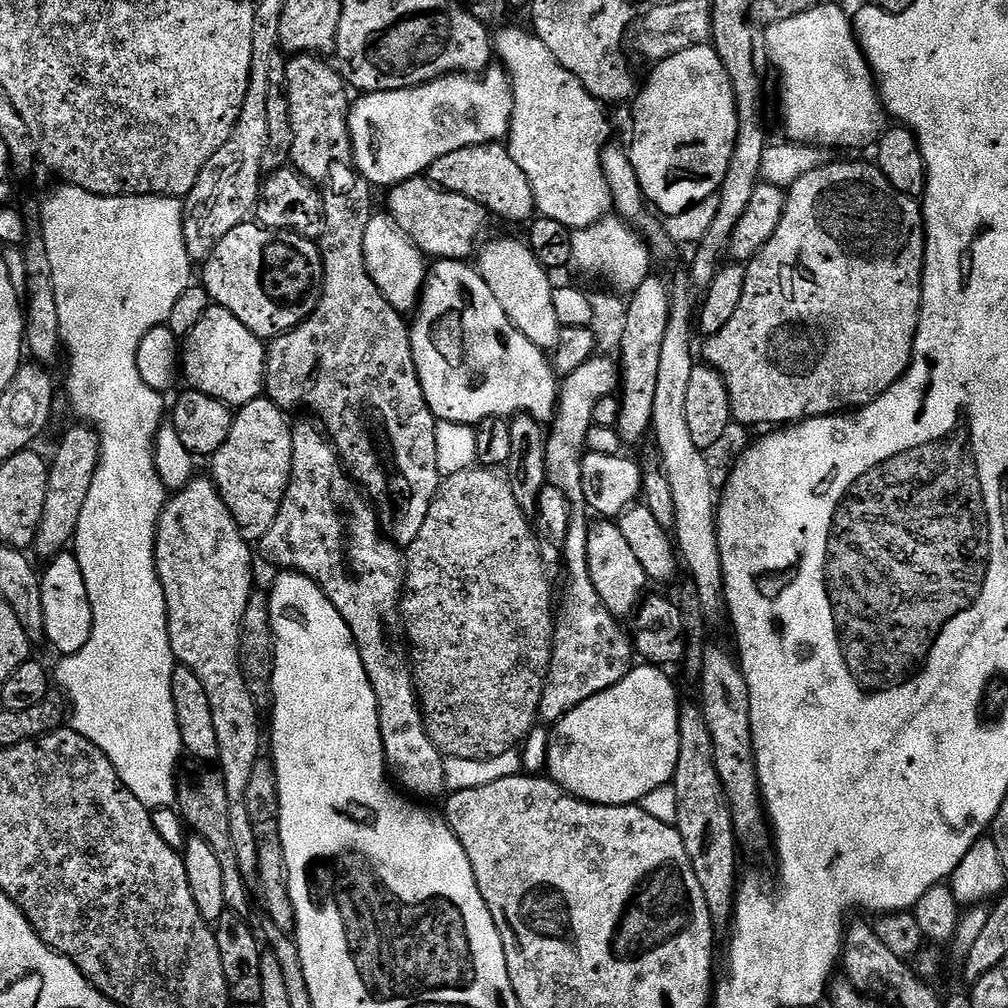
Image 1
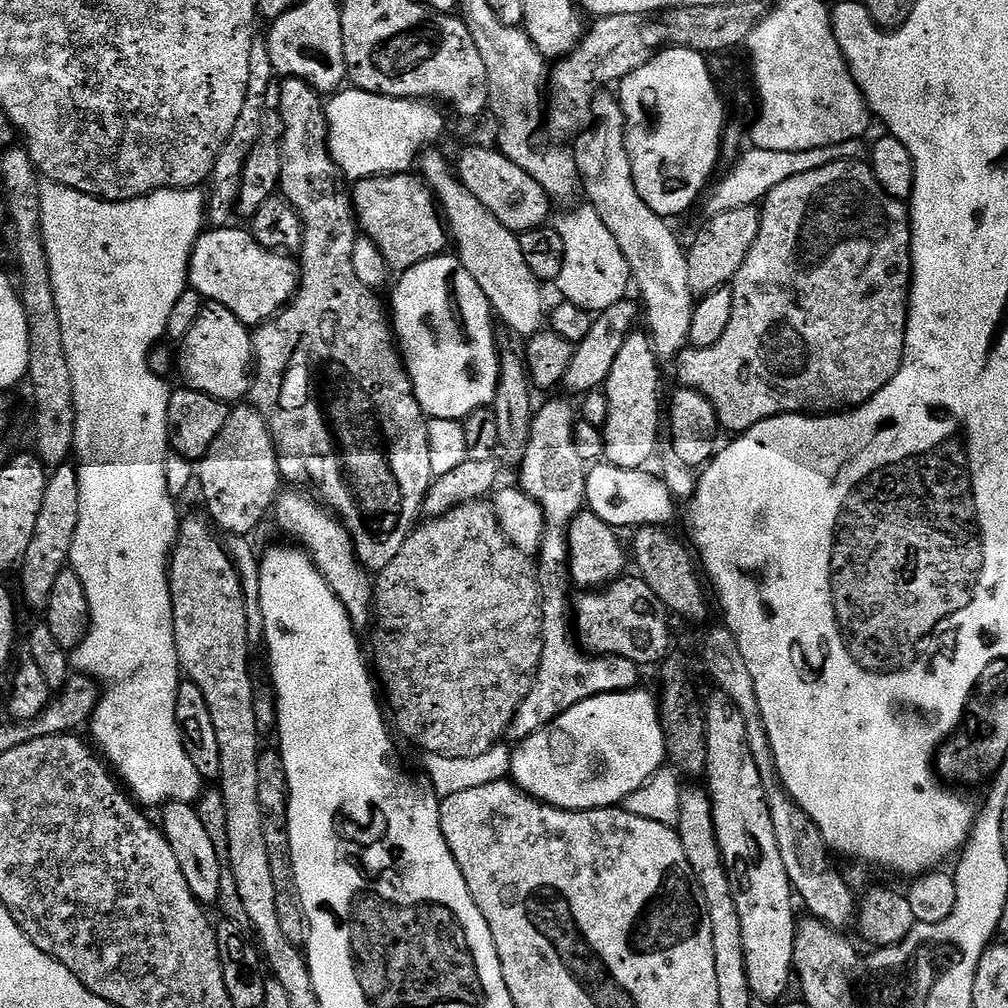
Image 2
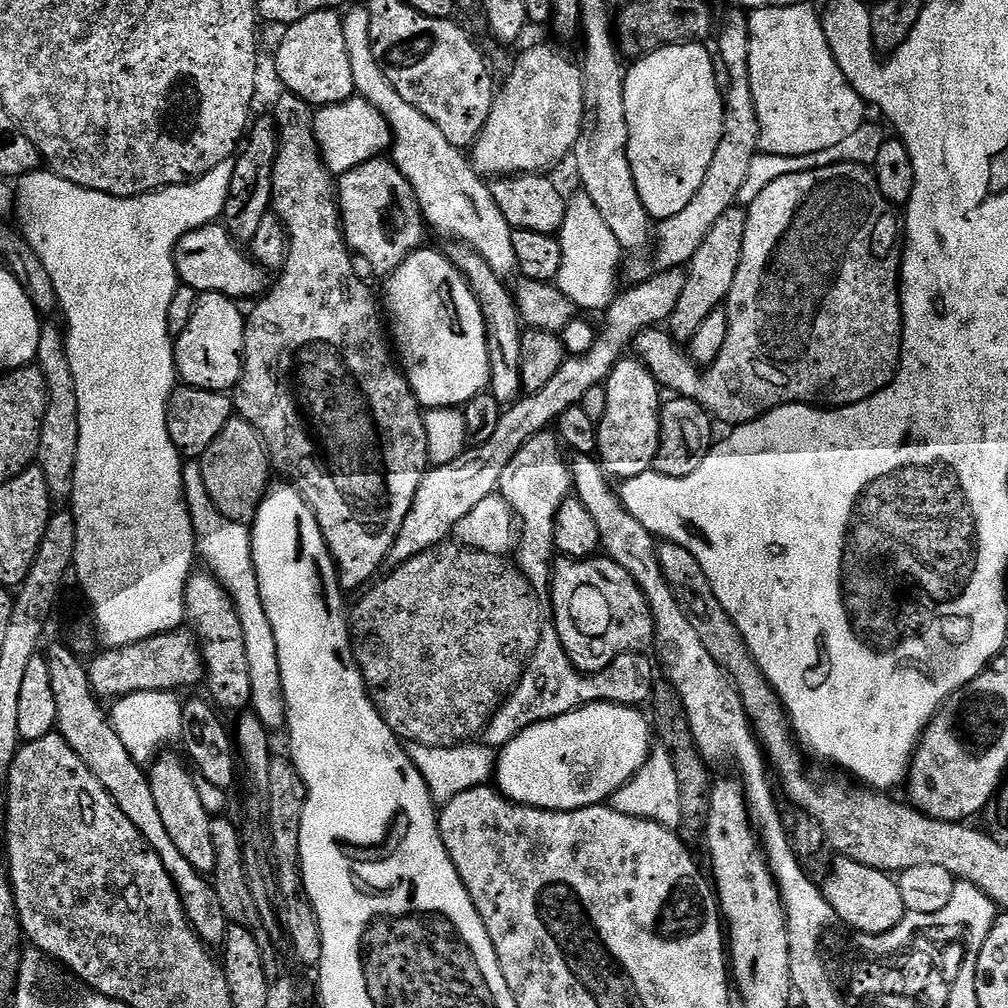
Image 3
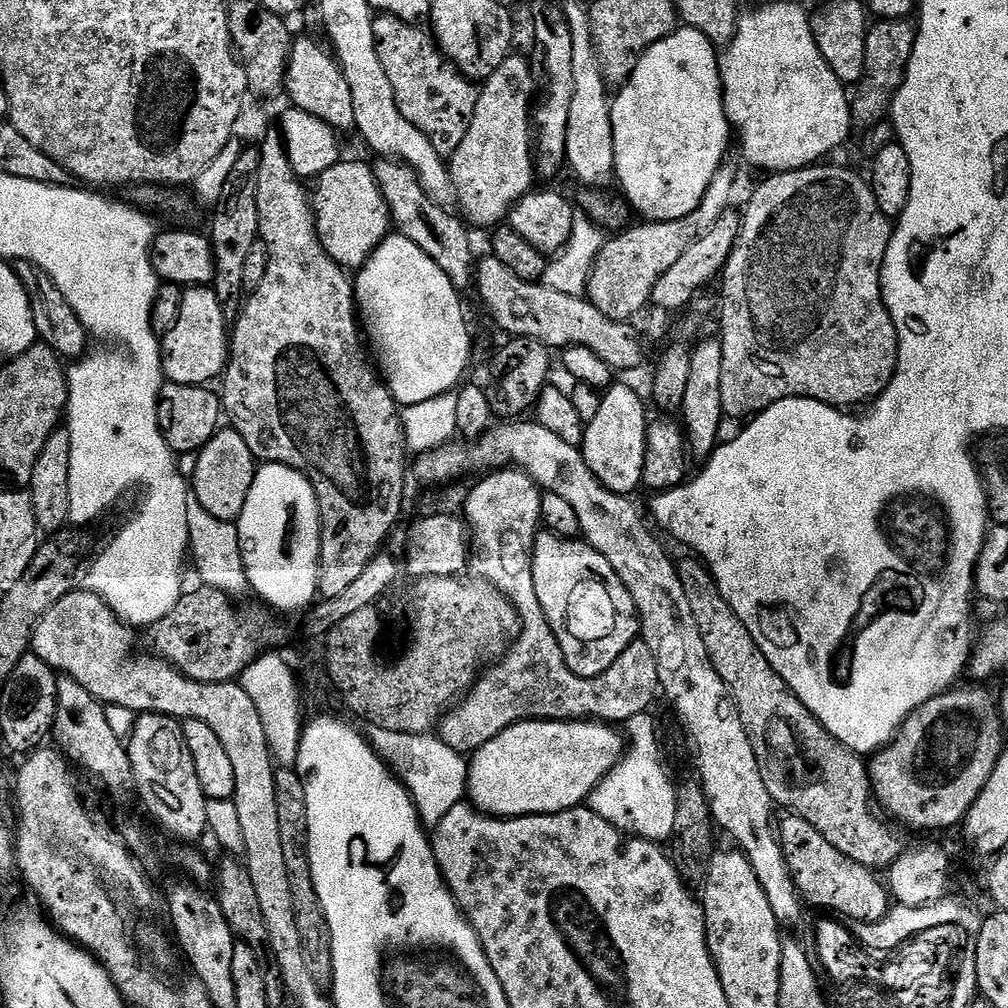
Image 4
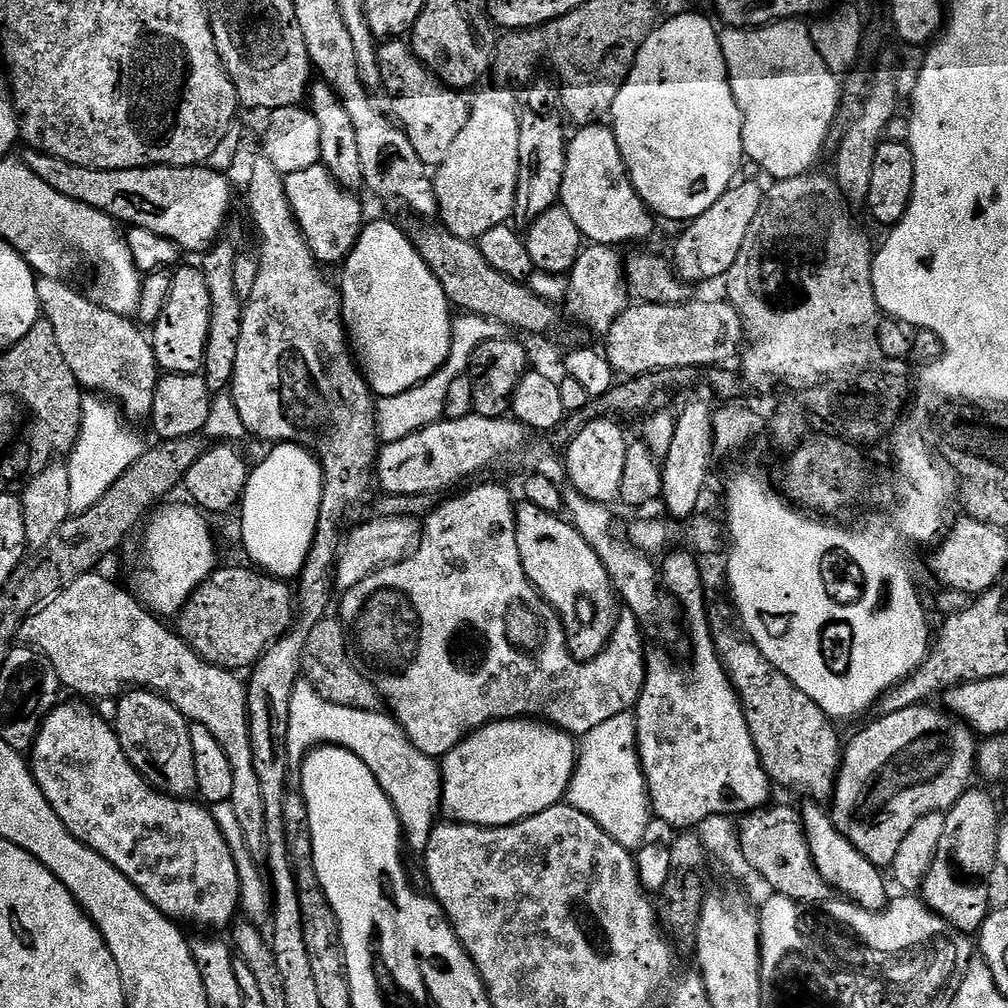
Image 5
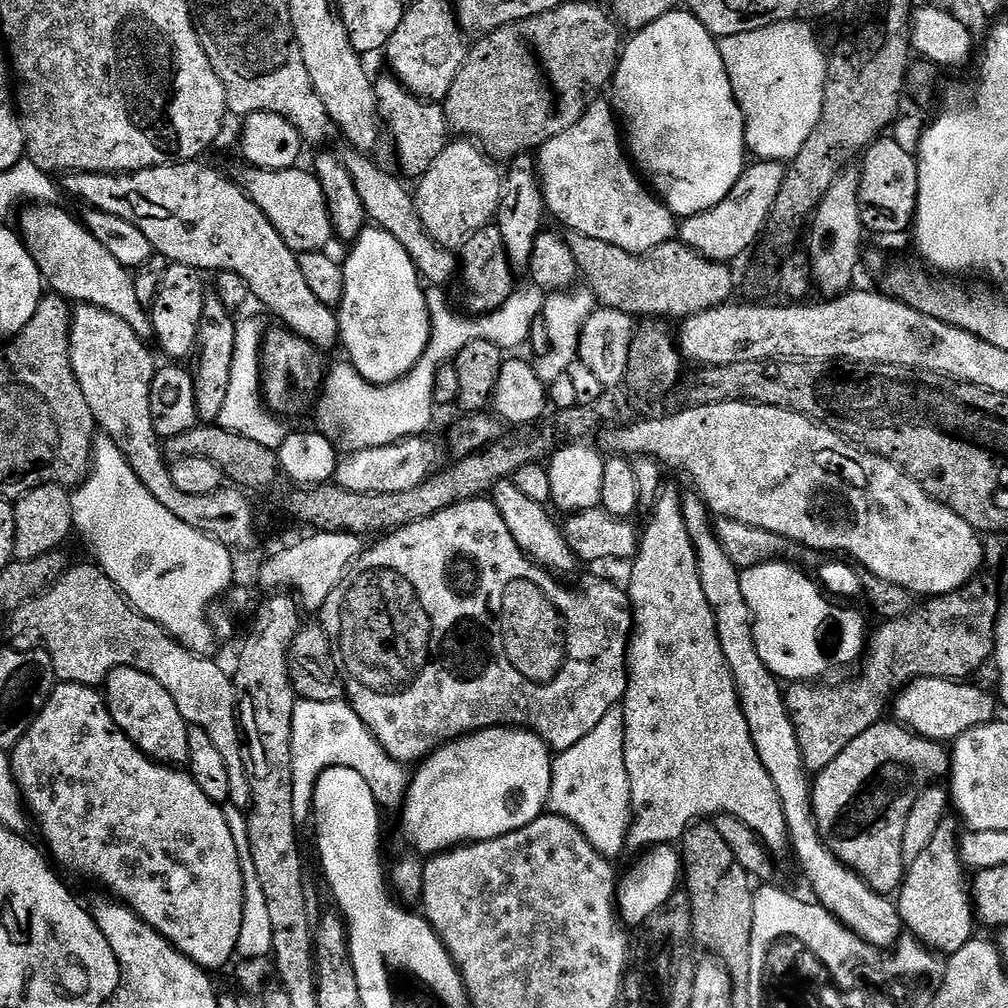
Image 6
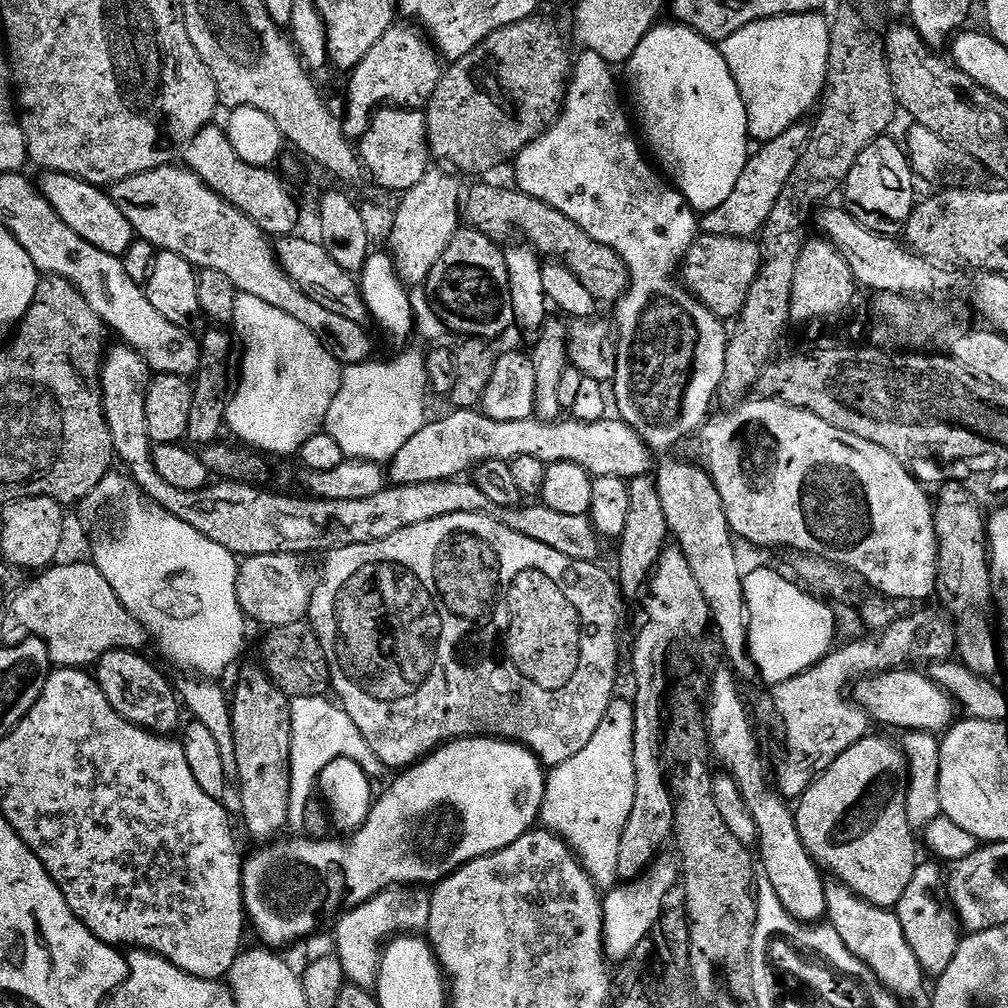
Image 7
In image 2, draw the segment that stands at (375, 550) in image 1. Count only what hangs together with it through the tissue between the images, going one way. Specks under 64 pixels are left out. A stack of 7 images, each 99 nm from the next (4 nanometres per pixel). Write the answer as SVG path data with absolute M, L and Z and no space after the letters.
M296 486L281 491L274 505L274 520L276 516L277 526L284 528L285 534L292 539L289 541L302 546L311 556L316 568L324 575L334 594L342 602L342 606L346 606L353 625L363 630L374 620L373 573L356 559L356 547L352 544L350 534L340 523L339 516L332 509L324 507L315 495L312 496L307 496L304 490Z

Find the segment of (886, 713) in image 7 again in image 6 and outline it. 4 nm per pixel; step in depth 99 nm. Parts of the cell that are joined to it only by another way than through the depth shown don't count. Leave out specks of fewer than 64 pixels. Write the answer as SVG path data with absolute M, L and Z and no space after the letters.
M918 678L900 689L895 701L895 723L927 740L955 742L966 730L974 730L983 724L991 724L997 719L995 695L983 692L976 682L943 680L942 678Z

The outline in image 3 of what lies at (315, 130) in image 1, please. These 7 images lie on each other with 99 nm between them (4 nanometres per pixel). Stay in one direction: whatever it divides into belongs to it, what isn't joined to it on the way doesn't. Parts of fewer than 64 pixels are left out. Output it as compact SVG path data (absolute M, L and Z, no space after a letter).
M284 90L281 93L281 96L277 100L275 97L274 100L274 119L278 139L276 141L276 161L272 167L271 211L282 222L288 235L288 257L284 267L275 277L276 285L273 288L271 285L267 289L266 295L259 301L261 304L252 313L250 311L247 313L244 326L244 369L240 372L240 382L234 389L234 412L239 419L248 422L260 436L261 442L264 443L264 449L268 451L271 467L275 471L277 468L288 479L285 481L295 488L310 506L324 535L328 552L336 564L336 575L341 589L345 593L351 594L355 588L363 589L381 571L379 568L386 564L390 550L394 546L394 538L398 538L398 534L402 530L402 522L406 522L406 514L410 514L414 494L430 464L427 457L424 417L422 405L416 401L412 387L408 385L407 378L394 359L394 352L390 347L389 337L386 335L386 324L382 319L381 305L378 303L377 297L376 300L372 297L371 290L364 285L367 283L357 276L352 265L354 256L348 243L344 240L344 234L340 227L340 211L337 204L338 196L334 191L334 176L324 167L323 161L320 159L316 146L316 135L312 130L313 105L307 104L293 92Z

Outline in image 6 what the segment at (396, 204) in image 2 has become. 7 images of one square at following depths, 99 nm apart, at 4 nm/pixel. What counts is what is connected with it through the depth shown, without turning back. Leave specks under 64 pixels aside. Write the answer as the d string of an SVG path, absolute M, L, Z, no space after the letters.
M244 166L240 176L238 175L238 183L258 206L258 210L262 210L266 218L270 218L270 226L278 230L278 234L292 252L318 252L327 249L328 243L333 243L330 210L326 206L326 194L322 194L322 186L315 171L308 169L307 172L303 166L282 170Z

